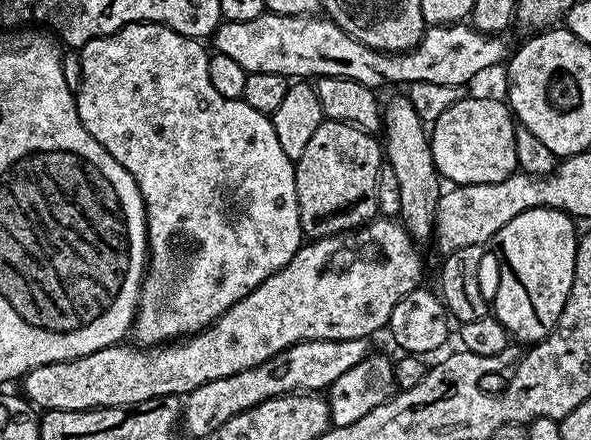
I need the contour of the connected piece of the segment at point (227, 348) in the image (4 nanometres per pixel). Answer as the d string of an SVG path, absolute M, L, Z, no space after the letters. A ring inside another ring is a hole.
M378 217L355 231L345 231L342 235L329 235L325 239L306 242L297 250L295 257L291 257L291 261L287 261L287 265L283 265L283 269L279 269L271 277L267 277L267 281L263 281L251 293L247 293L247 297L243 297L235 305L231 305L231 309L227 309L227 313L223 313L211 326L197 332L196 335L188 336L184 341L170 342L168 345L132 345L133 347L114 345L99 349L95 353L87 353L78 359L68 359L51 365L39 365L23 376L23 384L25 383L24 398L34 408L40 409L42 412L91 411L94 407L135 407L143 401L151 401L155 397L163 397L164 395L184 397L207 381L219 381L219 377L231 377L235 373L243 373L247 369L258 367L263 361L275 357L279 352L287 350L291 345L306 343L308 339L363 339L373 337L373 334L380 327L382 330L388 324L391 309L395 309L395 305L399 305L402 297L407 293L418 290L420 283L417 282L421 279L421 255L416 250L420 251L415 246L411 236L405 232L405 228L393 217Z

